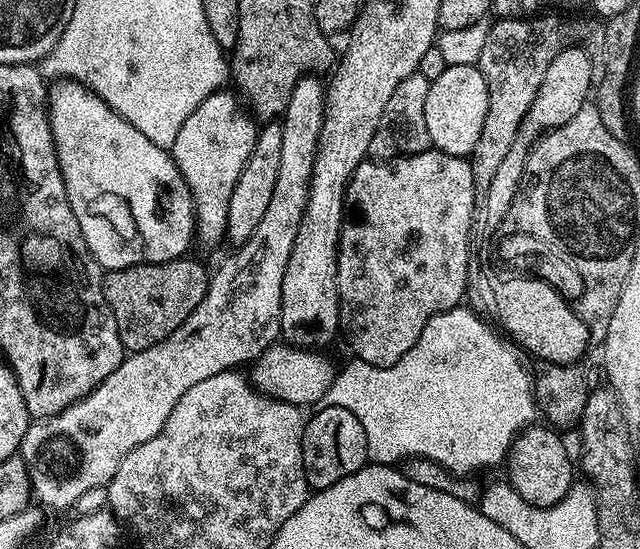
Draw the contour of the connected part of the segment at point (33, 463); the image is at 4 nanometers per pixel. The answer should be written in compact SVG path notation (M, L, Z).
M316 75L298 79L294 91L290 95L290 103L286 103L282 120L282 157L278 159L278 177L274 183L274 191L270 194L270 204L266 207L266 215L258 222L254 235L246 239L244 245L235 250L233 257L228 257L216 273L211 274L208 290L198 303L198 307L172 332L162 343L154 343L154 347L146 347L146 351L128 353L118 368L94 391L90 391L82 399L78 399L61 413L33 420L29 424L26 435L22 439L18 456L24 460L32 484L32 496L45 510L71 510L77 499L90 487L107 485L114 479L114 471L146 439L154 439L158 431L170 419L170 411L174 411L174 403L190 391L202 379L210 379L210 375L218 375L239 370L240 365L247 366L255 362L260 354L277 344L280 337L280 308L282 307L282 275L286 275L286 263L290 263L290 251L294 251L294 235L298 235L298 227L302 223L302 215L308 202L308 184L312 178L312 159L316 156L316 143L320 136L320 128L324 122L325 86L320 85Z

